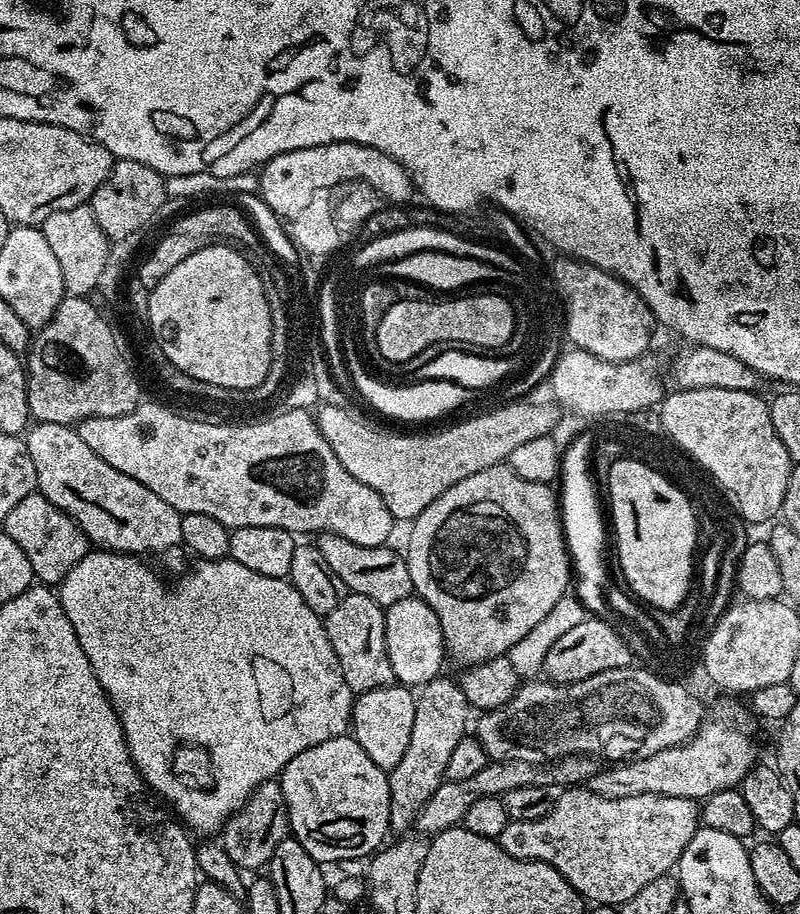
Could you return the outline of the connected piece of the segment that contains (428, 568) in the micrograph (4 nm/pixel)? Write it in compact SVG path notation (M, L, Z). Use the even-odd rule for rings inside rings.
M507 463L495 464L486 470L478 470L478 474L470 474L470 478L462 478L450 490L446 490L422 514L418 514L416 519L411 521L408 532L408 552L406 559L410 570L410 582L412 591L420 599L426 601L430 610L438 614L438 622L442 626L444 635L444 646L449 657L452 656L460 663L460 666L471 666L481 664L487 660L493 660L499 656L507 654L514 646L514 642L519 642L521 638L526 638L550 610L554 610L554 602L562 598L570 588L570 557L568 546L564 539L562 527L562 512L558 507L558 496L552 493L553 489L546 484L538 482L526 482L526 478L519 476Z

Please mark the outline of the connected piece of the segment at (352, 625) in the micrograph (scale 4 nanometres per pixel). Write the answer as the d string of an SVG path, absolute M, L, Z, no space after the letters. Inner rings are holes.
M349 592L328 616L323 617L323 622L330 646L334 646L334 654L338 654L342 678L346 678L346 686L350 686L353 694L386 688L396 680L394 666L390 666L386 654L384 609L378 602L370 602L370 598L362 598L362 594Z

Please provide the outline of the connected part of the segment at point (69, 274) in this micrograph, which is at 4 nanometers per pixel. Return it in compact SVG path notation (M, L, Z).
M79 204L70 210L58 210L44 219L42 231L46 243L50 245L50 251L54 258L58 258L58 266L62 266L62 282L64 291L69 296L91 297L99 289L102 270L106 267L110 255L110 241L108 235L98 226L98 218L94 218L91 207L88 204Z

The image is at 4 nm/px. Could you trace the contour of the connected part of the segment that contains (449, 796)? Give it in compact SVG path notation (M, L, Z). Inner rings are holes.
M565 756L563 760L557 760L543 772L539 763L531 760L497 760L489 762L478 774L471 778L462 778L461 780L445 779L443 784L430 794L426 806L418 814L414 828L420 831L420 834L435 834L445 832L448 828L457 827L465 818L466 810L470 810L470 805L478 802L478 798L483 796L503 797L505 792L514 790L518 786L530 786L531 784L543 785L544 776L548 780L553 780L559 786L576 786L581 782L586 782L592 775L598 771L598 764L591 756Z

